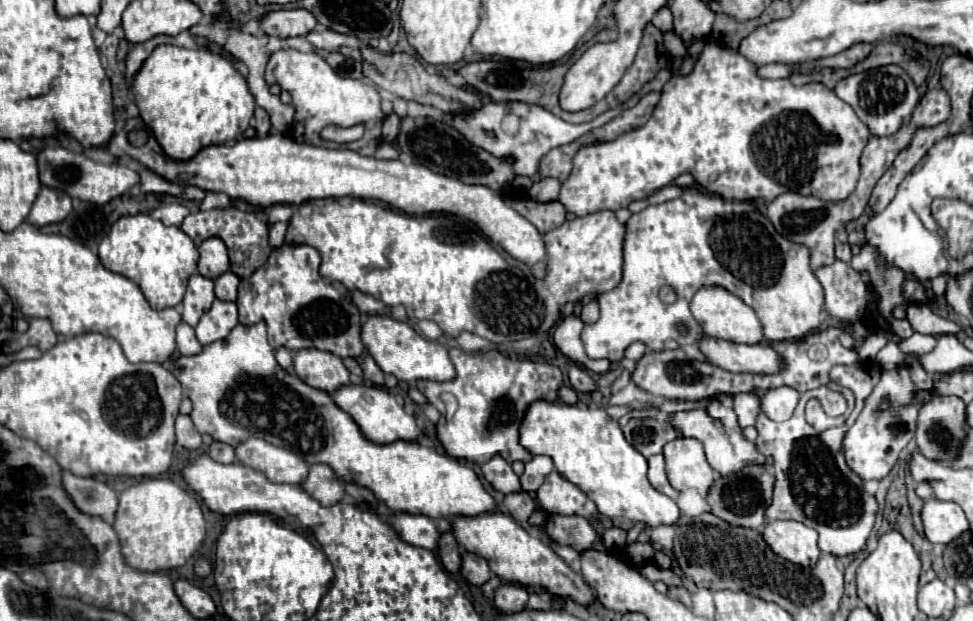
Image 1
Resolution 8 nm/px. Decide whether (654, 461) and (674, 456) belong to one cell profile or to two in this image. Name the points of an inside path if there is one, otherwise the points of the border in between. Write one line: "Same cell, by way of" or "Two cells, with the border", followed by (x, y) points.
Two cells, with the border (662, 453), (666, 464), (667, 478), (669, 479), (671, 486), (675, 490), (678, 490), (680, 493)

